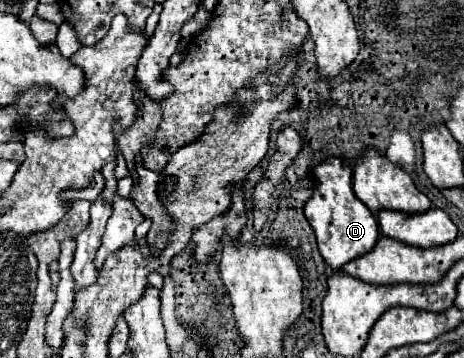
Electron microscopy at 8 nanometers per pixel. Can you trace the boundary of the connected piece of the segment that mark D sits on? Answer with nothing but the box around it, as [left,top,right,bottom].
[304,157,380,271]

